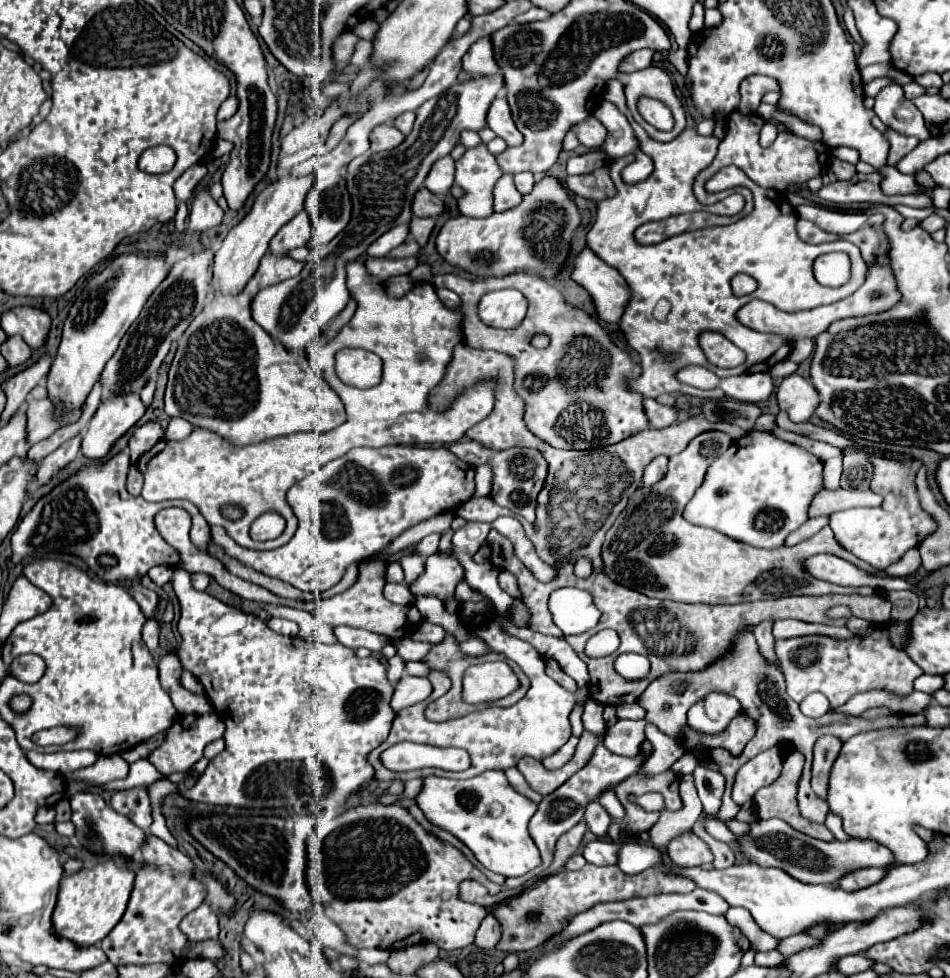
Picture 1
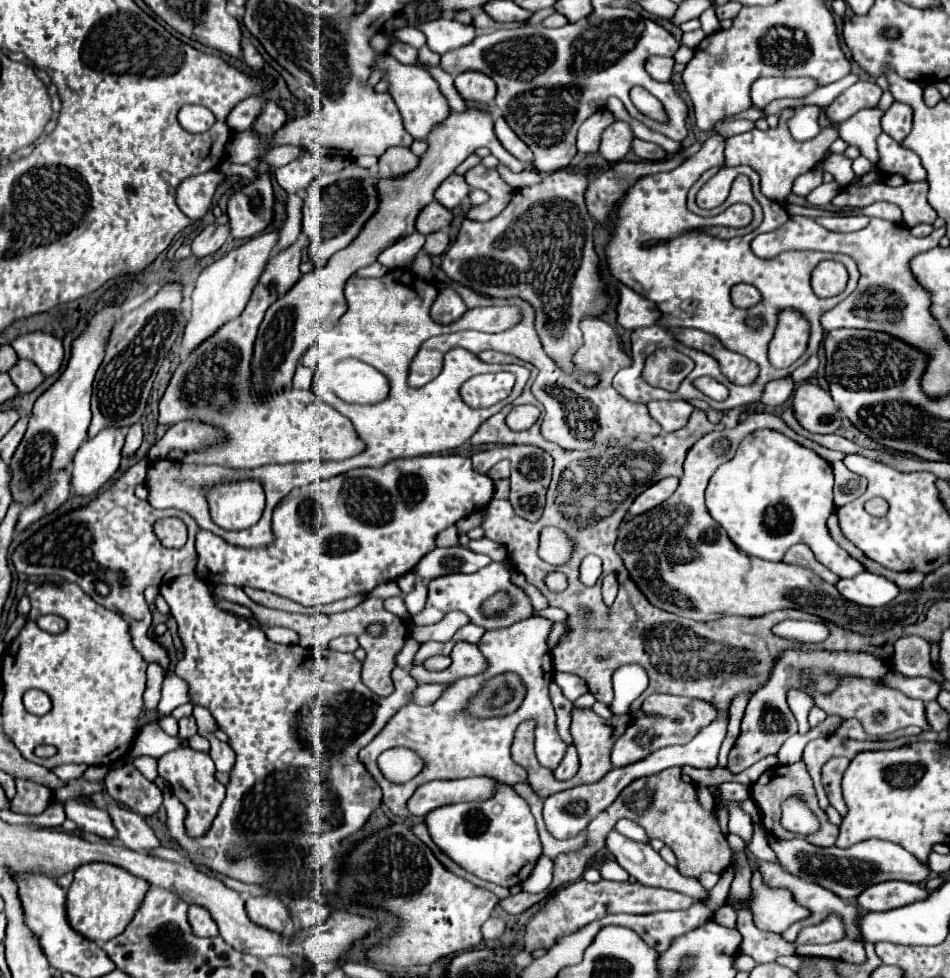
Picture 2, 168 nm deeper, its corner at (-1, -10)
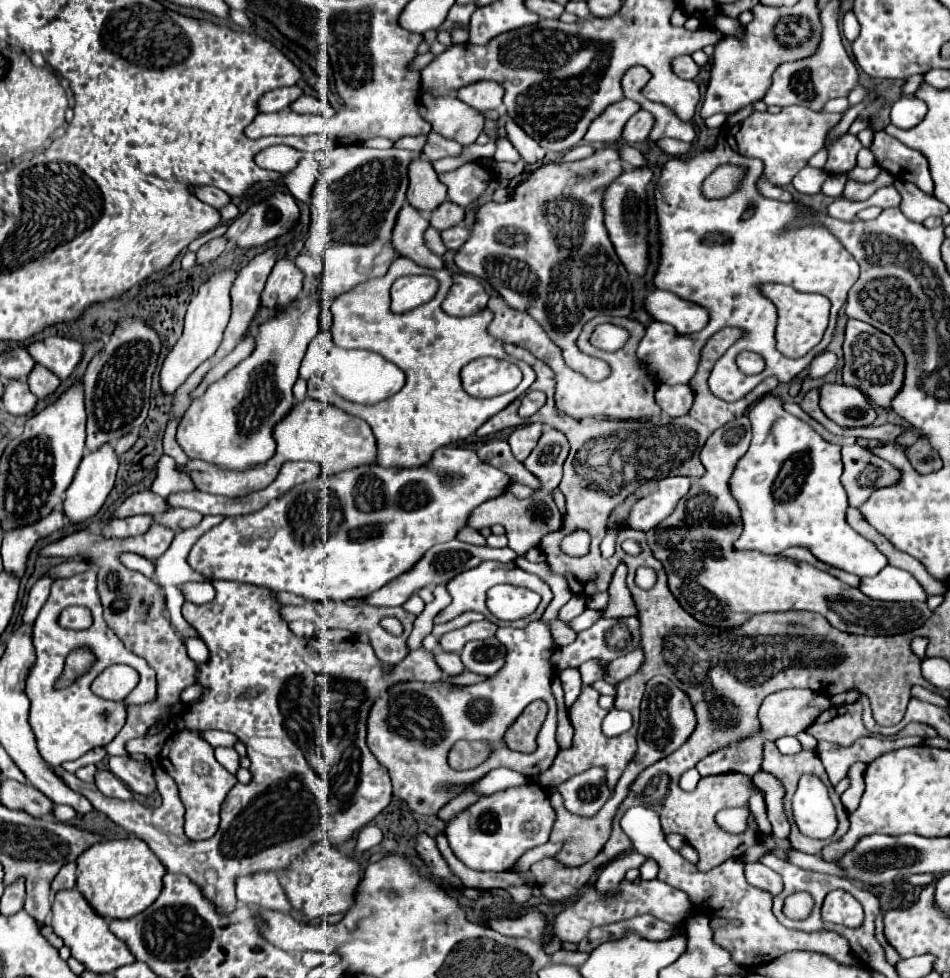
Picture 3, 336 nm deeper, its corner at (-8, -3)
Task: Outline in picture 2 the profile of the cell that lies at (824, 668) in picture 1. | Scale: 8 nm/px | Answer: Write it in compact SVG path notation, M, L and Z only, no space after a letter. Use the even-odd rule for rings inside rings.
M841 678L841 686L831 694L821 694L821 692L815 692L815 690L809 690L807 694L811 694L815 704L819 708L823 708L827 714L835 714L839 718L857 718L861 722L863 730L873 738L887 736L887 734L897 732L897 730L907 728L907 726L919 726L921 730L929 730L929 724L927 724L927 718L925 718L925 704L921 700L913 700L913 698L905 696L903 692L883 688L883 686L877 684L877 680ZM877 712L883 712L881 722L873 720L873 716Z

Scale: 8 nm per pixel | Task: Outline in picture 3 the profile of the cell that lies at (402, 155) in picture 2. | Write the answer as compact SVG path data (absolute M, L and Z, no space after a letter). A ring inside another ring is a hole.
M416 157L408 167L408 201L422 213L430 213L446 201L446 187L440 183L430 161Z

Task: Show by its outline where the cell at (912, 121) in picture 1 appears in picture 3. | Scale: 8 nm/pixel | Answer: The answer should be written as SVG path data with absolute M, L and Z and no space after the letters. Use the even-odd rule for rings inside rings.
M902 97L892 105L890 119L892 119L892 125L896 125L900 129L910 129L924 119L926 111L928 111L928 107L924 101L916 99L916 97Z

